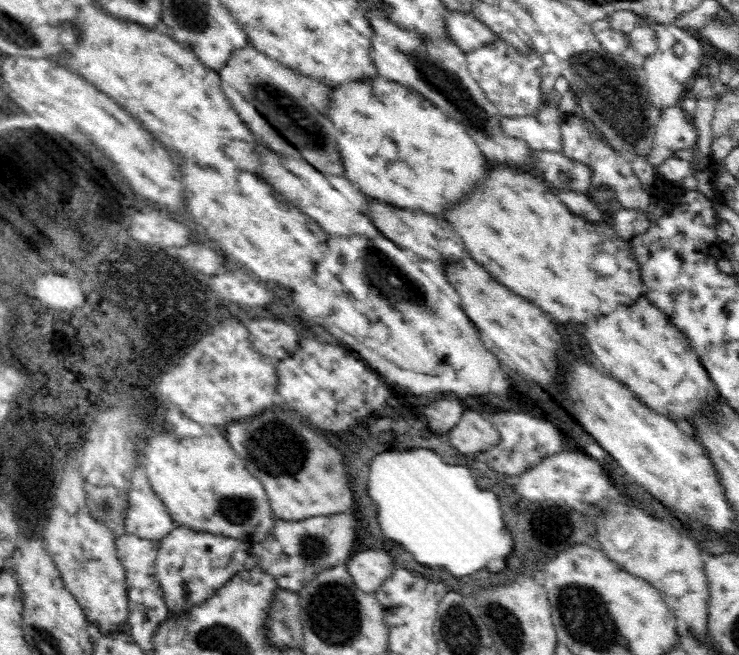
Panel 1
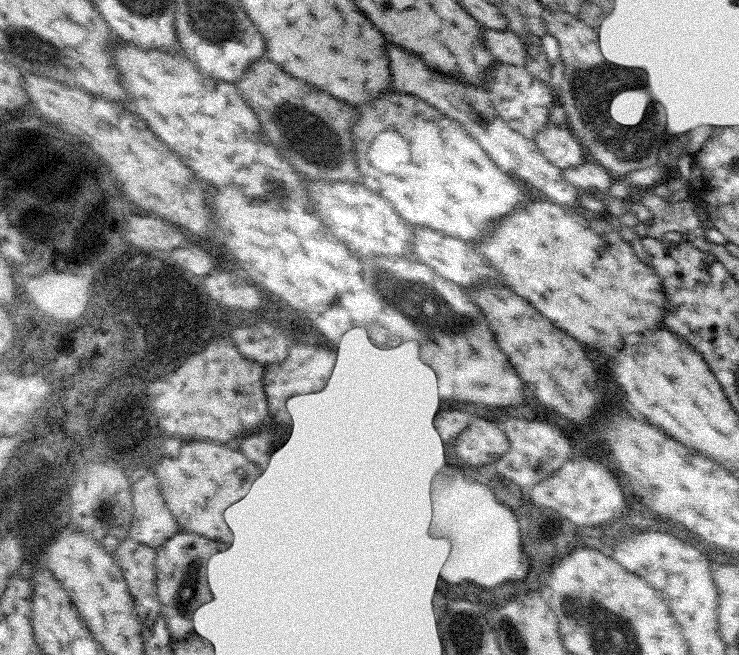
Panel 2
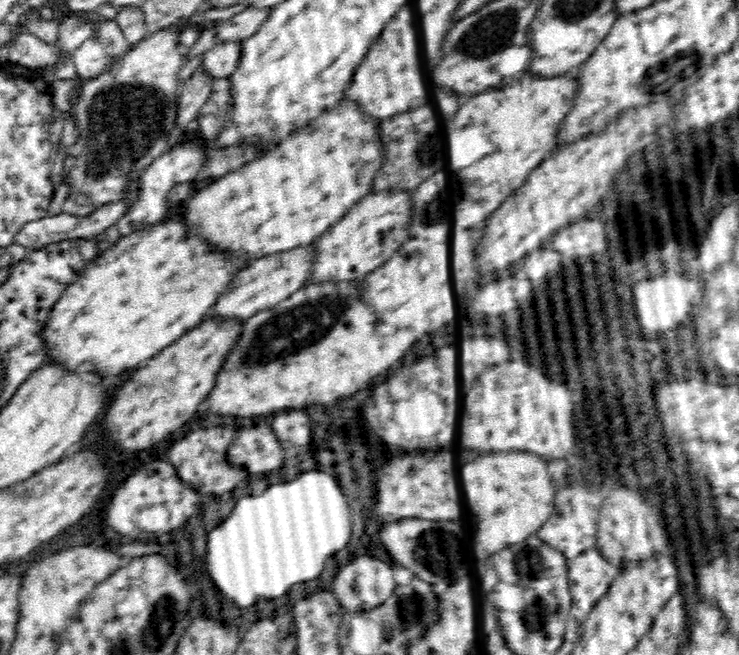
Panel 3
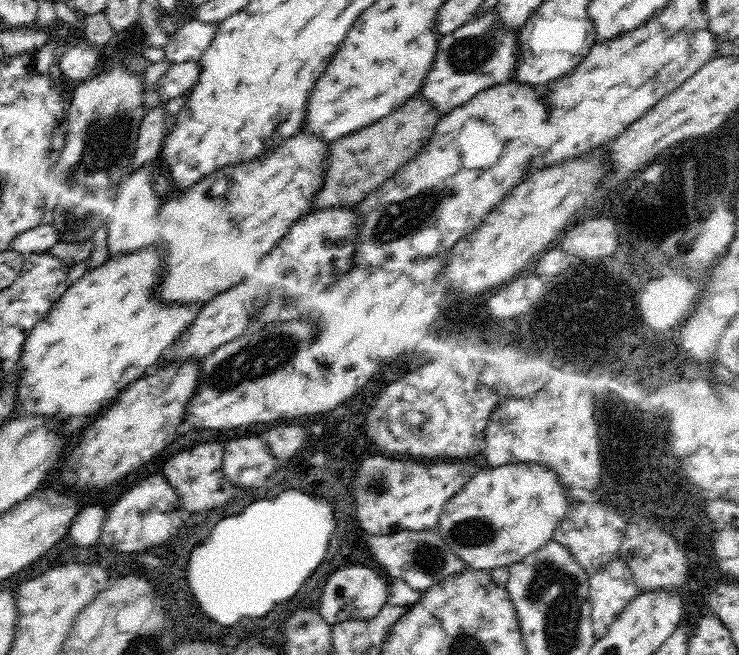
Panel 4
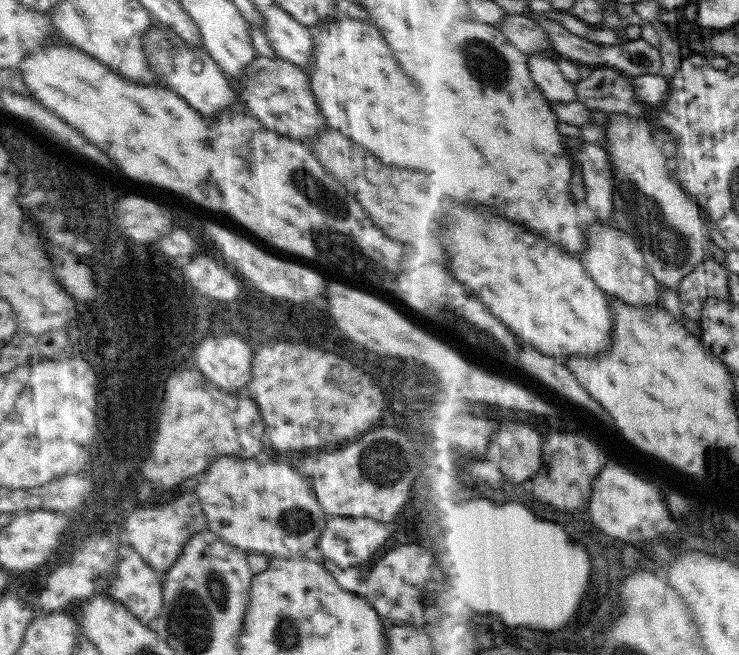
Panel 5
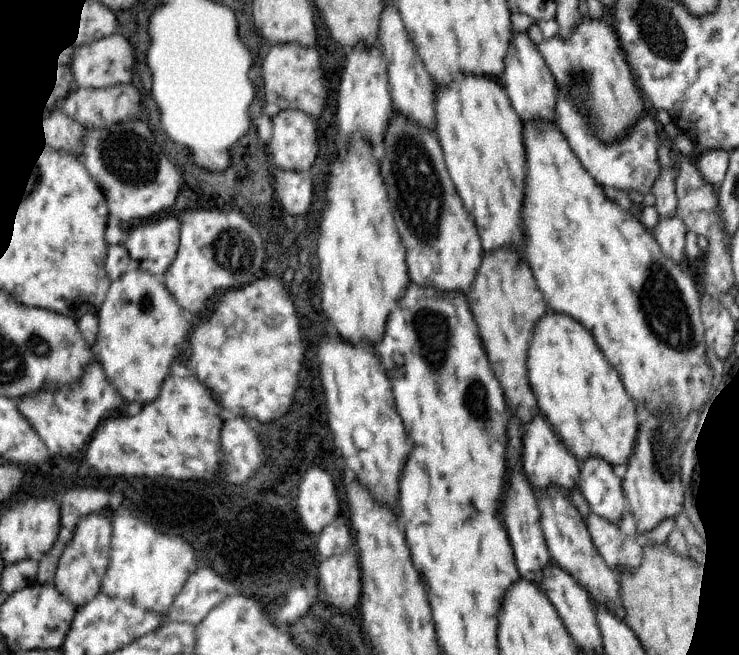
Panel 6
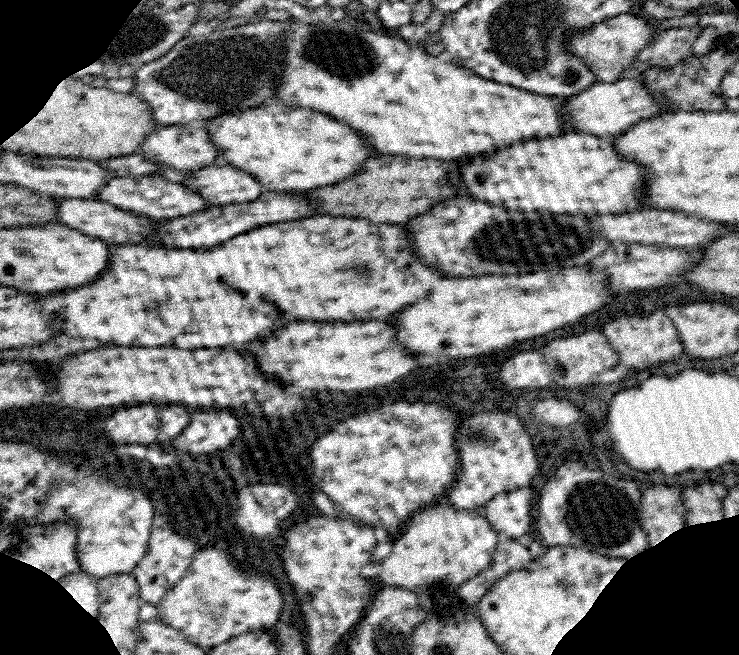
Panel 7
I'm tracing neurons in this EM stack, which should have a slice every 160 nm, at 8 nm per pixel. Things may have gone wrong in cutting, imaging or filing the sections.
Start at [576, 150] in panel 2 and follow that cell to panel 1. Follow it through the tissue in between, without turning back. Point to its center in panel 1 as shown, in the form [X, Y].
[541, 131]

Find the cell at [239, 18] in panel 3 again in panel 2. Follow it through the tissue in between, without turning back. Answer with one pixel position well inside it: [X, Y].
[489, 16]

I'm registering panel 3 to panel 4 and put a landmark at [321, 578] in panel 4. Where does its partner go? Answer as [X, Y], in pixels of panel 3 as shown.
[324, 574]

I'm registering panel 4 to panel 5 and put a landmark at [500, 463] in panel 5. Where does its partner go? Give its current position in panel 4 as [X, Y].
[255, 478]

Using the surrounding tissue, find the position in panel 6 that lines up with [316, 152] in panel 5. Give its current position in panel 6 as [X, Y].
[521, 443]

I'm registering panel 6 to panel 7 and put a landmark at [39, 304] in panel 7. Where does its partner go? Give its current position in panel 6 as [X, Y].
[480, 639]

